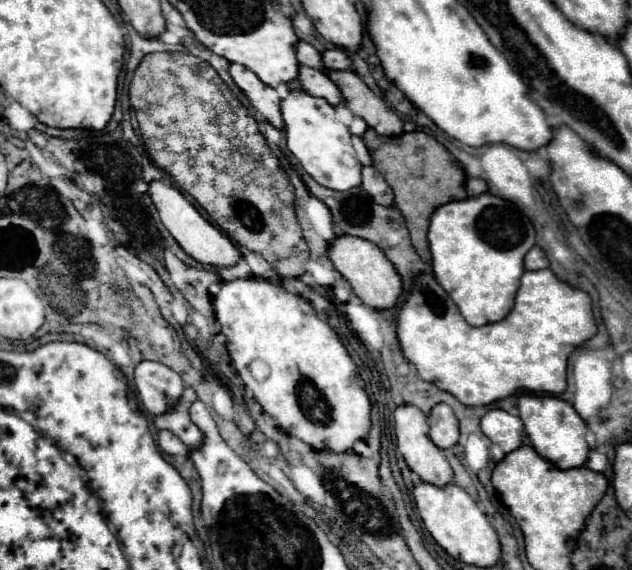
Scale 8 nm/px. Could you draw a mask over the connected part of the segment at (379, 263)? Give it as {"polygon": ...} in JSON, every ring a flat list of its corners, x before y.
{"polygon":[[336,236,336,240,328,246,326,256,332,260,336,270,348,280,354,294,372,308,392,308,396,304,396,298,400,296,402,280,396,274,392,262,382,254,378,246,372,242,366,242,364,238,354,236]]}

